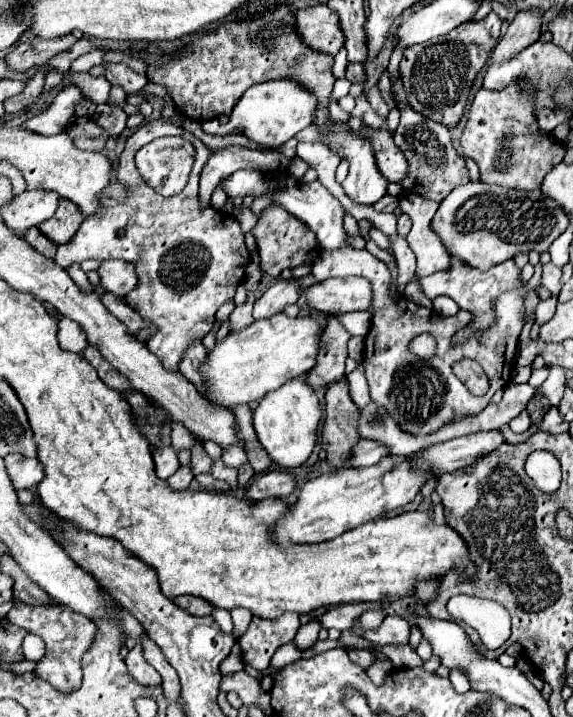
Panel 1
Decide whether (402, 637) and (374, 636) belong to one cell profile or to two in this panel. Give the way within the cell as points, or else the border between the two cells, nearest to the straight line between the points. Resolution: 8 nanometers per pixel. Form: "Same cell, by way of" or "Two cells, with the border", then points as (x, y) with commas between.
Same cell, by way of (391, 629)

